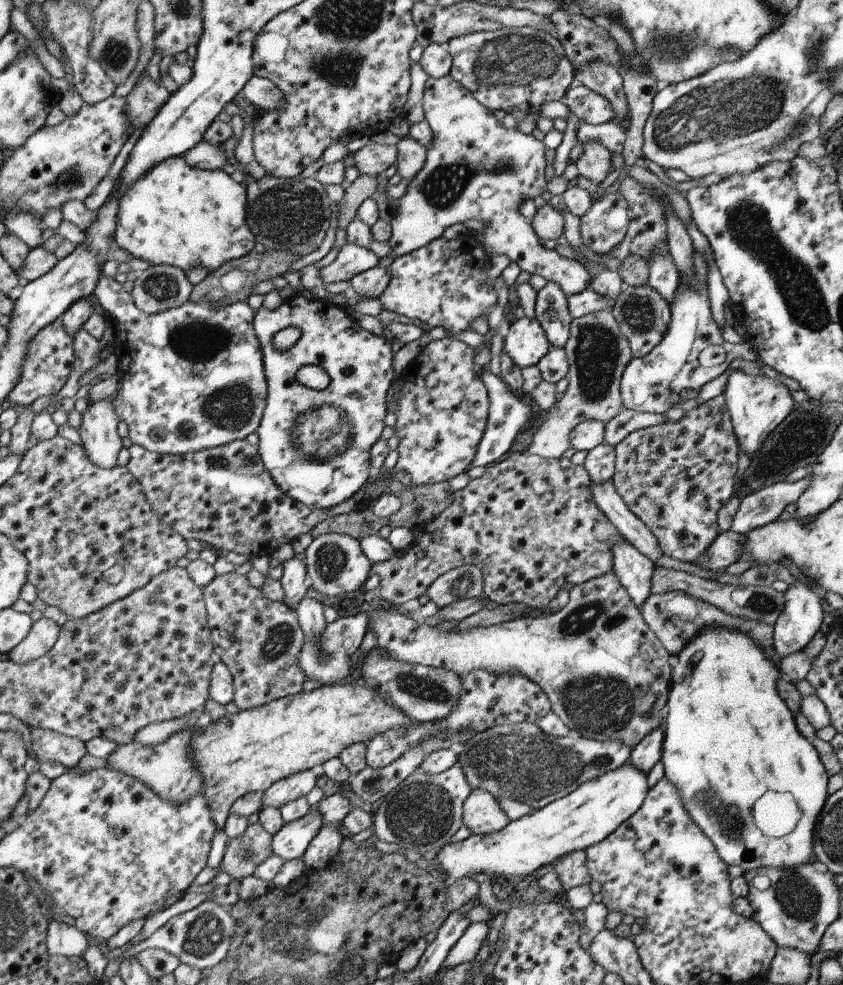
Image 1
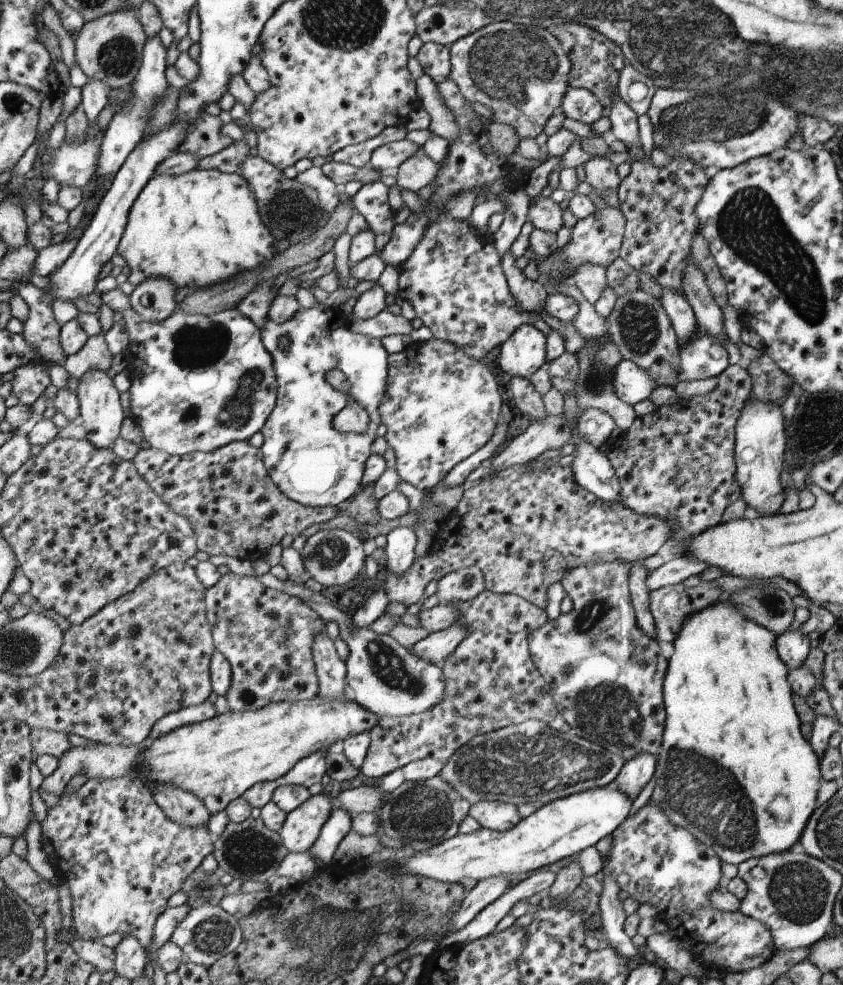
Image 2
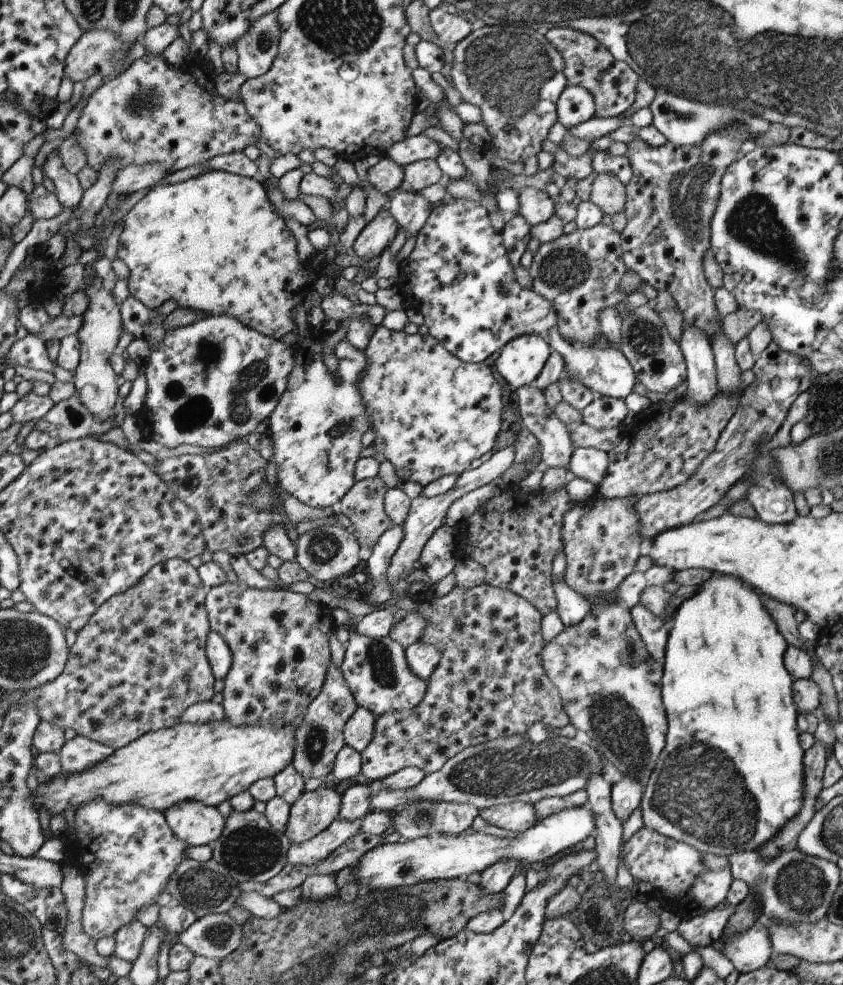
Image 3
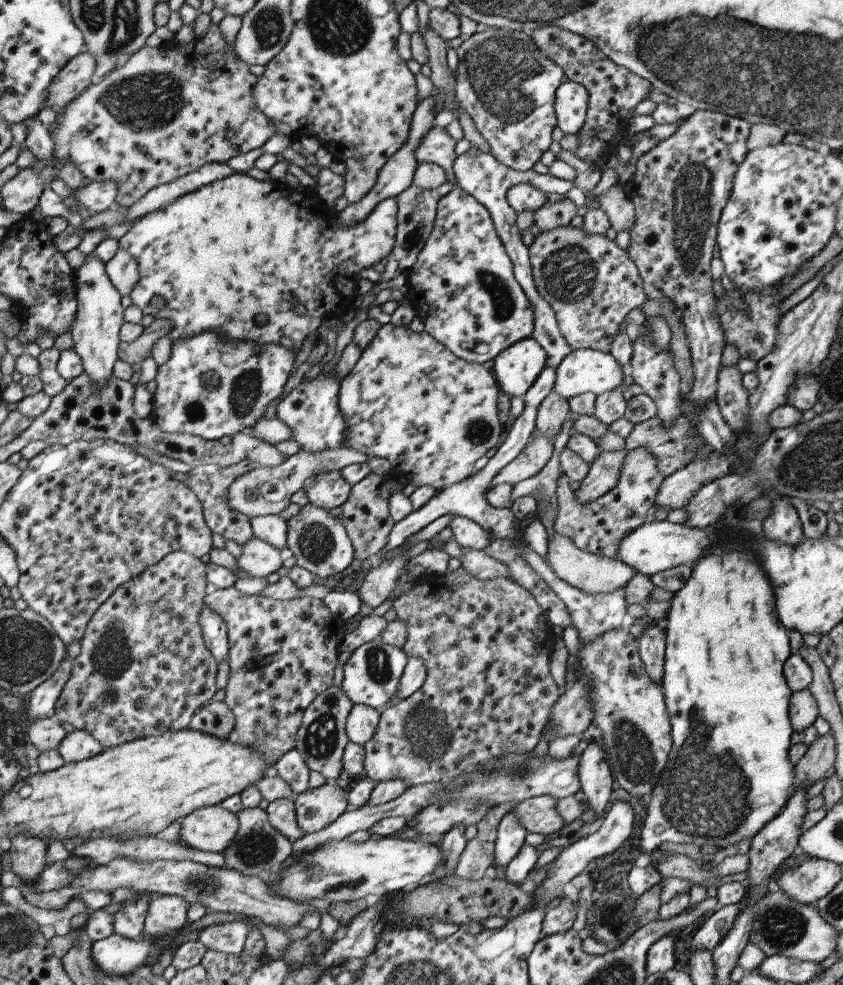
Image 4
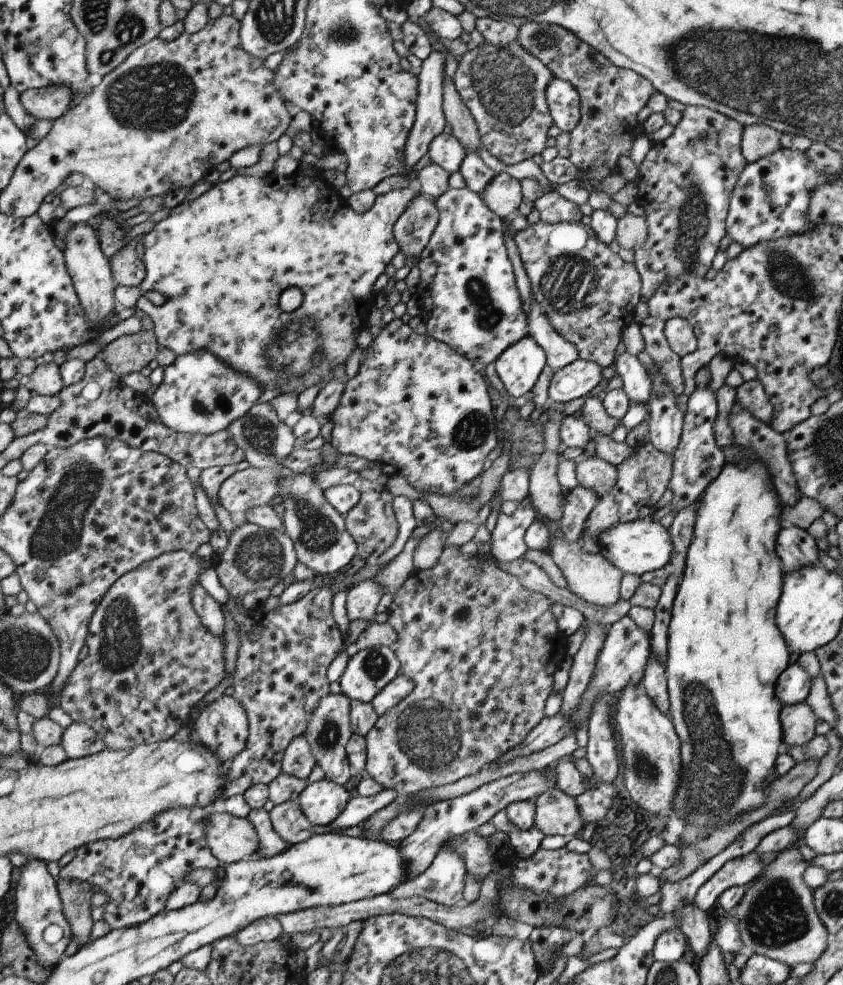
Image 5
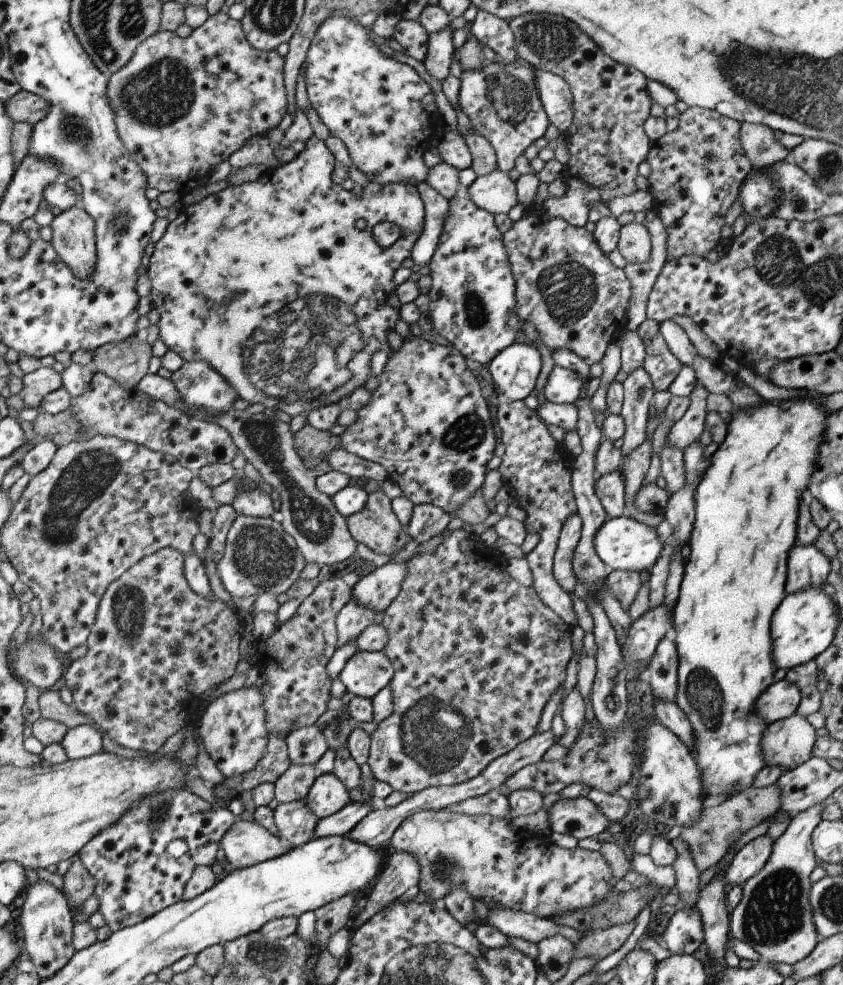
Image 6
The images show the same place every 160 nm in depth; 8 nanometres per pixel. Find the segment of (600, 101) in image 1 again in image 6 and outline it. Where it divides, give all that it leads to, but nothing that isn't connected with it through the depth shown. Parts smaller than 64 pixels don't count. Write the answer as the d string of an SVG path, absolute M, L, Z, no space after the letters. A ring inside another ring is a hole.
M538 70L536 86L549 124L565 133L574 120L574 100L568 84L556 74Z

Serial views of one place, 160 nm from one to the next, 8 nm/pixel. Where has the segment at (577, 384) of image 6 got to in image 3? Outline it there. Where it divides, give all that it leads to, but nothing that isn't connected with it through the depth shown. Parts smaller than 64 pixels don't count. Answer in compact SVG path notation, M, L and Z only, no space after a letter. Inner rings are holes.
M556 327L546 331L544 337L552 350L556 350L556 352L560 352L564 356L563 373L568 374L568 378L578 380L582 386L598 392L602 397L625 400L633 392L637 384L636 374L634 374L630 362L620 352L620 349L606 347L604 350L598 350L598 348L572 345L564 340L562 334L558 332Z

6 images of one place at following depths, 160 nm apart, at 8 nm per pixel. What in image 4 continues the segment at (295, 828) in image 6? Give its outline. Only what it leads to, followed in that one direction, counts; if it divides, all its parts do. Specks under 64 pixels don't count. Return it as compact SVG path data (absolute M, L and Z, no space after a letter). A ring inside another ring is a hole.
M282 798L270 802L266 811L270 825L278 830L288 841L299 840L305 836L296 824L294 801Z

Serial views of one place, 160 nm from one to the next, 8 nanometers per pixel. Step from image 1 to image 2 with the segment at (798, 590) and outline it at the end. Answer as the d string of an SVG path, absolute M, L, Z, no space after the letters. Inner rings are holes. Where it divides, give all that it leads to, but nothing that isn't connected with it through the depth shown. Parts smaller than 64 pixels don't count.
M800 630L795 632L786 631L781 635L777 635L777 653L782 662L791 671L805 664L809 650L814 643L810 637Z

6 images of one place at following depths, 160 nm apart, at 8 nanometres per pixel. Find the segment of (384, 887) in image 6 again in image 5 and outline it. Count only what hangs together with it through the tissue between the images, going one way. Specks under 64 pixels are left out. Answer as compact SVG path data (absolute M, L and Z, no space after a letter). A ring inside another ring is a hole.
M553 765L547 768L548 772L532 770L526 774L512 774L494 782L480 786L476 791L466 795L444 801L438 801L426 807L422 813L422 820L416 830L407 836L399 847L403 849L406 862L408 862L408 879L420 876L438 854L440 848L454 836L462 836L466 832L477 829L490 820L495 820L498 812L504 810L518 801L535 800L544 790L556 786L556 772Z

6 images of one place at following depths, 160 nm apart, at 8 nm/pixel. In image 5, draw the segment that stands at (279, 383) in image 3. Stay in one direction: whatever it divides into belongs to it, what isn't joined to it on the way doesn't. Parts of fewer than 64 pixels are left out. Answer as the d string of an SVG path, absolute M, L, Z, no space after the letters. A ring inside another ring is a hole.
M198 350L177 356L176 361L164 369L163 382L150 398L160 422L170 430L180 433L213 435L216 432L227 430L233 420L246 414L252 405L256 404L256 400L262 392L264 392L264 387L253 377L239 373L230 364L226 364L221 357L214 356L214 352Z

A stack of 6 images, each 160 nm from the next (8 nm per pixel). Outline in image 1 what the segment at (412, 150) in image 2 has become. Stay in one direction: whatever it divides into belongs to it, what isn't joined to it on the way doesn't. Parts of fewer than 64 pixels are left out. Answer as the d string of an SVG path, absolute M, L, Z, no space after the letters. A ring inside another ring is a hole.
M365 139L364 146L354 151L354 154L350 154L344 162L356 165L363 175L379 177L384 170L395 164L396 159L396 145L377 144Z

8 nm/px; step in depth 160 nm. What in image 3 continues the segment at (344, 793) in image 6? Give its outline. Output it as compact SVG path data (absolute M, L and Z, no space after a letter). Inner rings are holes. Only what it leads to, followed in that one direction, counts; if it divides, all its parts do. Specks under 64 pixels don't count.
M325 786L305 791L291 806L286 824L286 838L291 844L302 844L326 831L341 813L341 796Z

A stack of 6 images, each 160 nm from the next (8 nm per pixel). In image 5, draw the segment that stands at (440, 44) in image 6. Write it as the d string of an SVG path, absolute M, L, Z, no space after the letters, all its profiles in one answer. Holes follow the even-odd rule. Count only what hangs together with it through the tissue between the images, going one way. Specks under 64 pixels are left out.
M433 50L428 58L422 61L421 71L417 75L418 79L418 96L416 100L416 120L414 120L414 126L408 134L408 140L406 140L405 146L405 163L406 168L411 171L418 169L418 162L420 158L428 152L430 142L443 132L444 126L446 126L447 120L444 116L442 108L443 94L442 94L442 82L444 82L445 63L448 62L448 56L440 54L438 50Z

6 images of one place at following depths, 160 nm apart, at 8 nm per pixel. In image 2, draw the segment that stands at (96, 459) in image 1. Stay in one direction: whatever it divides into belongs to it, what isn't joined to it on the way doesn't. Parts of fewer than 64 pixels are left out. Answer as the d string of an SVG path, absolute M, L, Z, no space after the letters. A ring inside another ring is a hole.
M90 369L85 372L83 379L79 380L77 388L79 400L79 423L88 431L87 436L92 444L101 449L110 449L114 438L120 434L120 426L124 420L122 406L120 406L120 391L112 384L112 378L106 371Z

